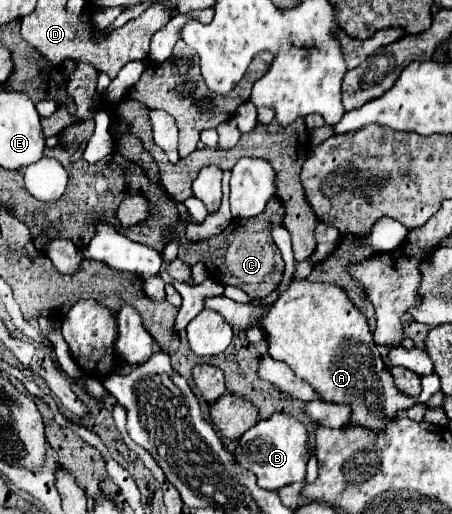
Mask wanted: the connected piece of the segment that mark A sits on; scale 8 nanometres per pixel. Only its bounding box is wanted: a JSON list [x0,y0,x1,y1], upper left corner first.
[259,278,415,434]

